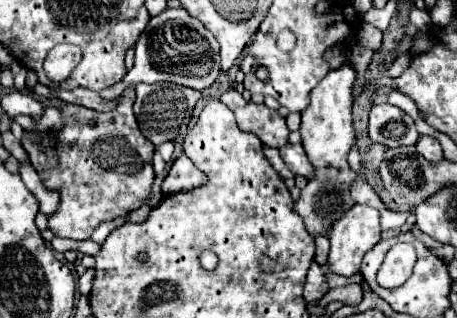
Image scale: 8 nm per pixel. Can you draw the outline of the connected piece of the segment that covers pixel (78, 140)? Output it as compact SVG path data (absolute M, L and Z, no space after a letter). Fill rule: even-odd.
M125 89L119 105L109 113L63 103L59 107L65 119L63 129L45 133L39 143L23 137L23 147L43 185L61 195L61 205L49 219L53 235L89 239L103 221L123 217L149 199L155 147L139 131L133 99L135 89ZM87 119L93 119L93 125L89 125Z

